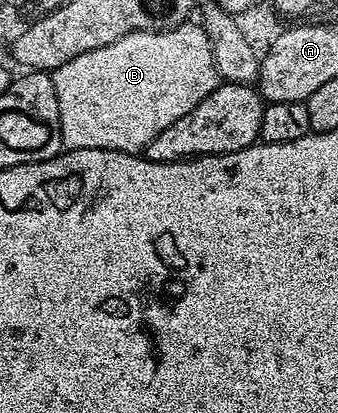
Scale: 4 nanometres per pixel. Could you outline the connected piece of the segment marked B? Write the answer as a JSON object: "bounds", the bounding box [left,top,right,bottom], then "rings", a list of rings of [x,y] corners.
{"bounds":[51,22,221,154],"rings":[[[185,22],[179,24],[177,28],[171,28],[165,32],[131,32],[118,38],[118,42],[114,42],[112,46],[102,46],[98,50],[78,54],[78,58],[70,58],[70,62],[66,62],[66,66],[58,66],[55,72],[51,73],[51,77],[54,82],[54,94],[58,94],[58,114],[60,115],[63,143],[74,150],[114,150],[115,152],[140,154],[154,137],[162,134],[162,130],[166,130],[166,126],[171,126],[173,122],[178,122],[178,118],[182,118],[182,114],[188,114],[190,110],[194,110],[194,106],[198,106],[198,102],[202,102],[202,98],[206,98],[206,94],[213,92],[216,85],[221,83],[221,78],[216,73],[214,66],[210,38],[204,33],[204,29],[199,23],[192,23]]]}

